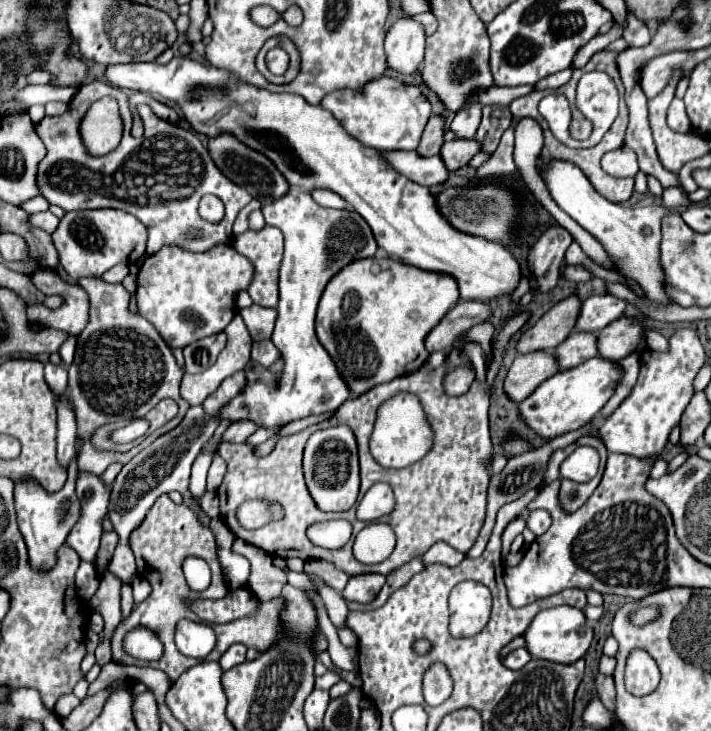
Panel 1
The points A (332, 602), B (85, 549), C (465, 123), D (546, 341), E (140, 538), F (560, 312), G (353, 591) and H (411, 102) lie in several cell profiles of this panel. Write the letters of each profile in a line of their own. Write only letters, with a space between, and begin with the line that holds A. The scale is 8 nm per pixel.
A
B
C
D F
E
G
H

